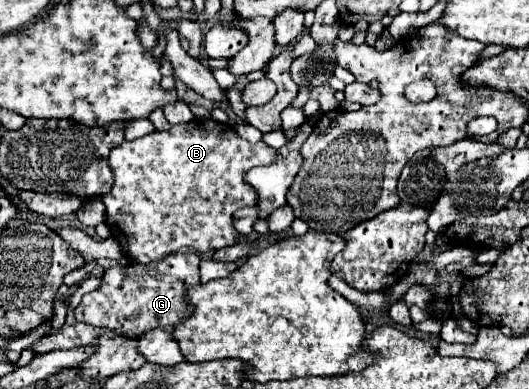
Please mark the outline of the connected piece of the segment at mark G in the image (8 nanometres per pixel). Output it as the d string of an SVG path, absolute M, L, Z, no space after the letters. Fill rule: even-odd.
M178 251L146 266L116 264L104 272L98 290L82 296L74 316L78 322L110 328L136 338L158 326L176 326L178 322L186 320L190 312L194 312L186 302L186 292L188 286L200 283L199 262L199 257L192 251Z

